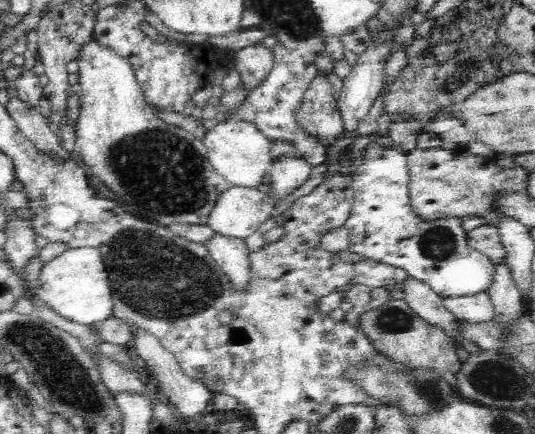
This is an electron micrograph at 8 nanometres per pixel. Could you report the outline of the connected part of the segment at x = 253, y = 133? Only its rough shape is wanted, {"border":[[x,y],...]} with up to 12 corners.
{"border":[[244,120],[206,130],[210,164],[254,188],[273,164],[270,141]]}

